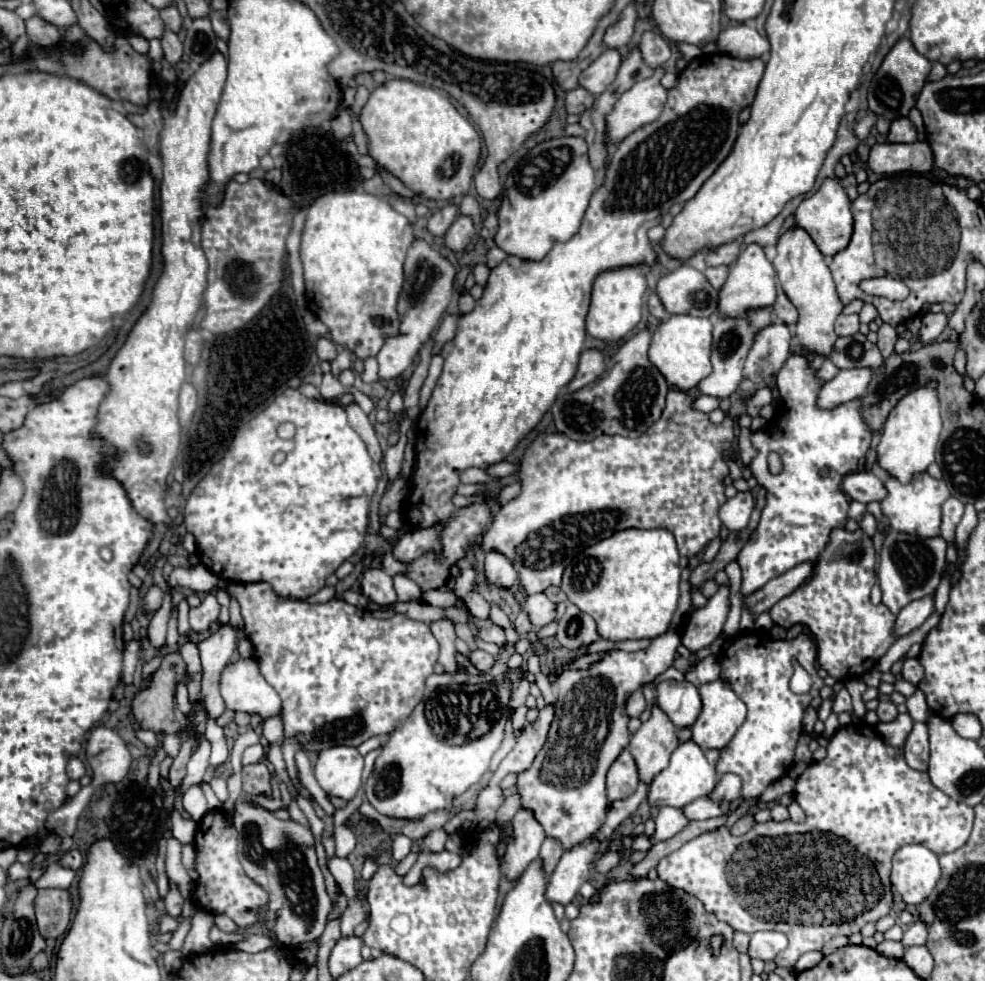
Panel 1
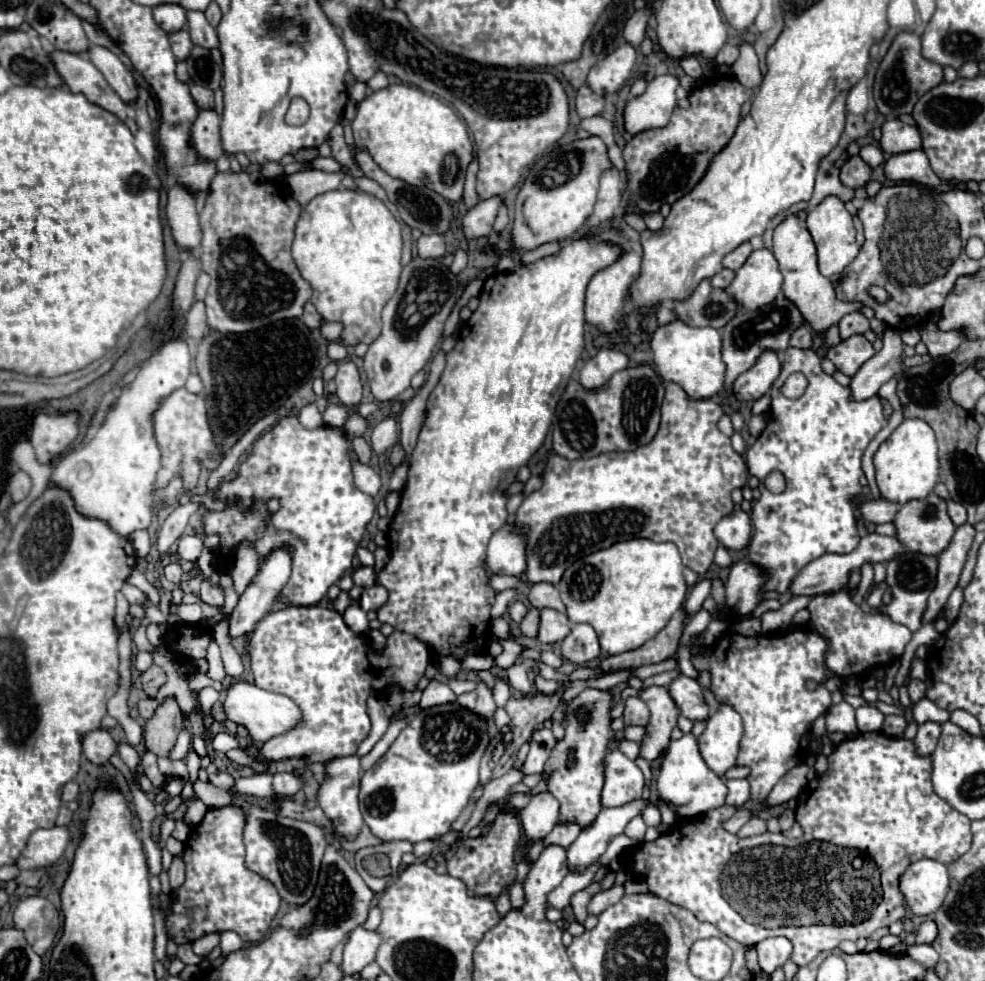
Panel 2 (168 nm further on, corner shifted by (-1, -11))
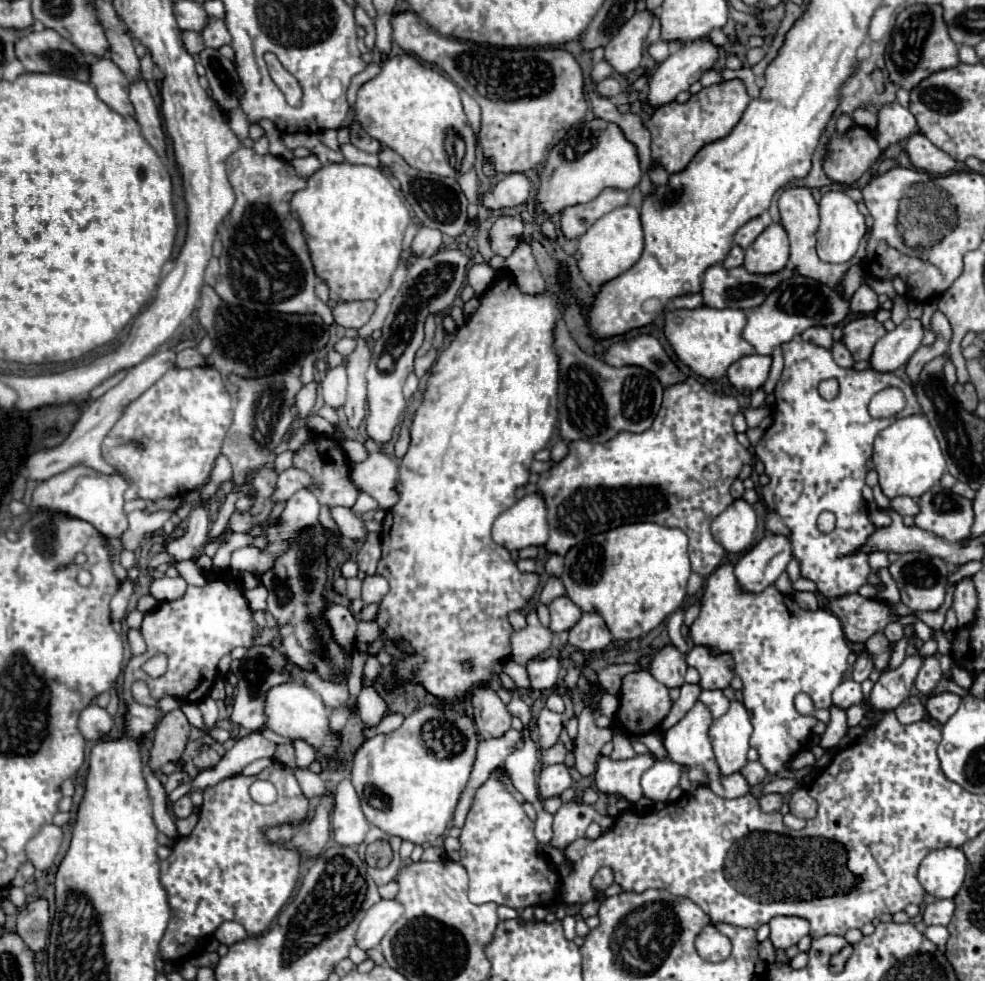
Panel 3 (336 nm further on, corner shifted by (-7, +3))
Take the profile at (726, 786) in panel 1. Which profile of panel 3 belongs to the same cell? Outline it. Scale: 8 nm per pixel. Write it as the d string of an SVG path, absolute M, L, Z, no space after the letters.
M748 762L748 764L740 770L740 774L746 778L746 782L748 782L750 786L756 786L756 784L760 784L760 782L766 778L766 770L764 770L764 766L762 766L760 762Z

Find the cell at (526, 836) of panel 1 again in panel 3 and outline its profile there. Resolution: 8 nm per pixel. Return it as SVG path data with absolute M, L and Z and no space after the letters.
M556 764L556 766L542 768L540 780L538 780L538 794L540 794L542 800L560 796L570 786L572 786L572 778L568 774L566 764Z

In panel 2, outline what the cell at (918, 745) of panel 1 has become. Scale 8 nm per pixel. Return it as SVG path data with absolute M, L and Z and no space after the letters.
M924 722L924 724L920 724L918 726L918 734L914 738L918 754L922 754L922 756L932 754L934 748L936 748L936 742L940 738L940 732L942 732L942 724L938 724L938 722Z

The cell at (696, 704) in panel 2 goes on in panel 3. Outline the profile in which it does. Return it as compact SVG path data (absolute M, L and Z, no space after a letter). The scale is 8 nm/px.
M694 646L686 654L686 664L698 670L702 690L724 690L734 678L734 660L730 656L712 656L704 646Z

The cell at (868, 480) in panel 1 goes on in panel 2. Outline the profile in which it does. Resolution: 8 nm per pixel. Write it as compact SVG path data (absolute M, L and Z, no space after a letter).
M864 500L860 504L860 512L862 512L862 518L866 522L874 522L874 524L886 524L886 522L892 522L896 518L896 512L900 510L900 506L896 502L890 502L890 500Z

